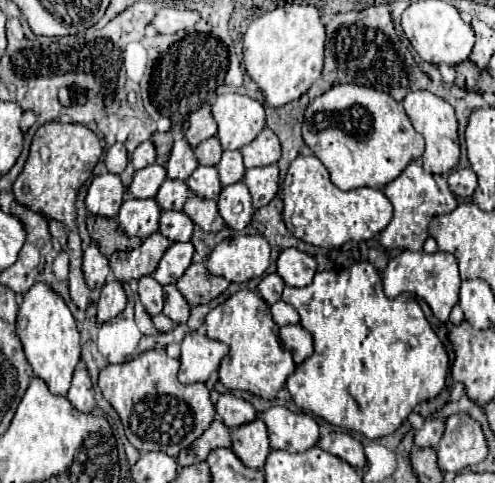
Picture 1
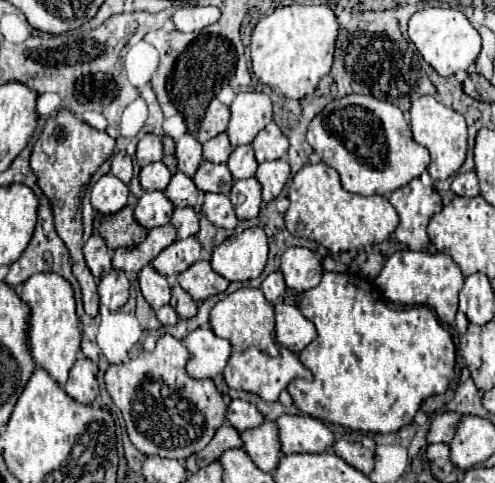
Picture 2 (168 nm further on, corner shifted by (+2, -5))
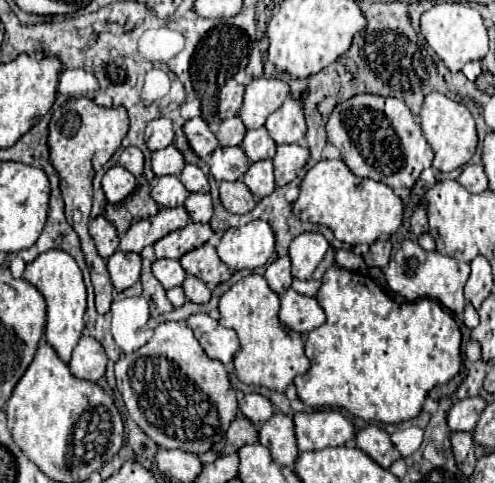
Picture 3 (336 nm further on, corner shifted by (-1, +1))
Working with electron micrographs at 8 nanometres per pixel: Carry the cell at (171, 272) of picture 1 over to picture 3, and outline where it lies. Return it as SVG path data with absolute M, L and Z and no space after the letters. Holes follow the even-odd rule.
M187 223L183 229L177 229L165 237L161 237L155 243L155 255L157 259L181 259L187 251L201 247L209 241L213 235L213 229L209 223Z

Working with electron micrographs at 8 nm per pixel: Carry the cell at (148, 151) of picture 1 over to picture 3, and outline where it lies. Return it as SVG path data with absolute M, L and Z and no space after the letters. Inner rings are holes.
M157 117L147 123L145 129L145 143L151 151L163 149L173 143L173 121L169 117Z

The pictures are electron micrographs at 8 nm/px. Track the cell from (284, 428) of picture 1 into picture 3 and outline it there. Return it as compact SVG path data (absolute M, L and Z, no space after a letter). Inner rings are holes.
M339 411L295 413L295 433L299 451L315 451L325 447L339 447L355 439L355 425Z

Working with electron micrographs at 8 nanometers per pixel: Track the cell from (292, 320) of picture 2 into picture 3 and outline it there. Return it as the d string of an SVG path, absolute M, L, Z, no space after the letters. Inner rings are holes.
M287 289L281 295L281 311L279 311L281 323L297 333L309 333L311 329L323 325L325 313L319 305L317 297L301 295L295 289Z

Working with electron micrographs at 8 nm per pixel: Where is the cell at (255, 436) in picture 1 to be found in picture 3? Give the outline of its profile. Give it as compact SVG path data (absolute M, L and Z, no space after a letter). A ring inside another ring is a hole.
M275 413L267 423L259 429L259 443L271 451L271 457L283 465L293 467L299 455L297 441L295 441L295 425L293 417Z

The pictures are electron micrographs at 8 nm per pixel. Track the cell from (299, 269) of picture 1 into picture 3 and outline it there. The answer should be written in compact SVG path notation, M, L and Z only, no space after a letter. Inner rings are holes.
M301 233L299 237L295 237L289 245L293 277L311 279L313 275L314 280L321 281L328 267L319 263L323 261L327 249L329 249L329 241L321 233Z

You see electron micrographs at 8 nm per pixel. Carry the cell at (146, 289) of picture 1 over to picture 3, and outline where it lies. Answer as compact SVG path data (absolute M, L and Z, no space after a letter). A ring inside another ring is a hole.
M157 259L153 263L153 275L161 281L161 285L165 289L181 285L187 277L185 269L181 267L181 263L177 259Z

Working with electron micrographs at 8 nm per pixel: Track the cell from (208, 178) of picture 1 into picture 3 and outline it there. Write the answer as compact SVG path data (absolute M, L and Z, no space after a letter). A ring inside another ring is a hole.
M239 145L217 147L209 159L209 169L217 181L235 181L249 169L249 161Z

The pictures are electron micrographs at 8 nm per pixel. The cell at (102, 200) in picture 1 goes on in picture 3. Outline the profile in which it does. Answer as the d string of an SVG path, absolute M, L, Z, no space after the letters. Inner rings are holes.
M121 165L111 167L103 175L103 181L101 183L103 183L103 191L105 191L109 203L123 201L135 189L135 185L137 185L135 177L127 169L123 169Z

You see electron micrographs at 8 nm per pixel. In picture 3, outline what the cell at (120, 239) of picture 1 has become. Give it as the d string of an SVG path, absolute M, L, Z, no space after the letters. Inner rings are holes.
M139 177L137 189L127 199L123 199L121 203L115 203L115 205L109 203L105 207L105 217L117 227L119 235L123 235L133 223L137 223L139 219L151 217L157 211L159 211L159 205L151 197L151 187L149 187L147 179Z

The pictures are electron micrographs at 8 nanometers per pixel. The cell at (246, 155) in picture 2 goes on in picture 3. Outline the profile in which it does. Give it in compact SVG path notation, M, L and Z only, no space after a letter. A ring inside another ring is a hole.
M265 127L249 129L243 143L241 143L241 147L243 147L243 151L245 151L245 155L249 157L251 163L273 157L275 149L277 149L275 141L271 141L271 135L267 133Z

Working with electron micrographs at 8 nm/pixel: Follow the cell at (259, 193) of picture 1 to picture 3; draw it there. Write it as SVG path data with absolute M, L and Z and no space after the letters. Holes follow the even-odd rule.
M297 143L279 145L277 153L273 157L275 183L279 187L291 183L297 177L297 173L305 167L305 163L307 163L309 157L311 157L311 151L305 145L297 145Z

